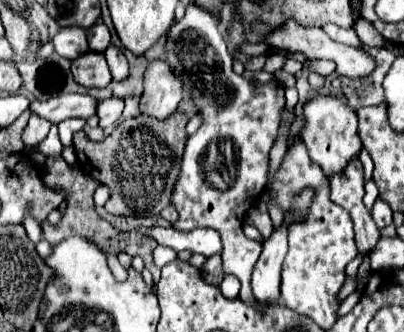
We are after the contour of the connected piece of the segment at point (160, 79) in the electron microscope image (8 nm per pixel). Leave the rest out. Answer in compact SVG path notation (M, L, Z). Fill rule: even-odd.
M154 60L144 74L144 94L140 110L158 120L170 116L182 100L182 80L174 74L166 60Z

